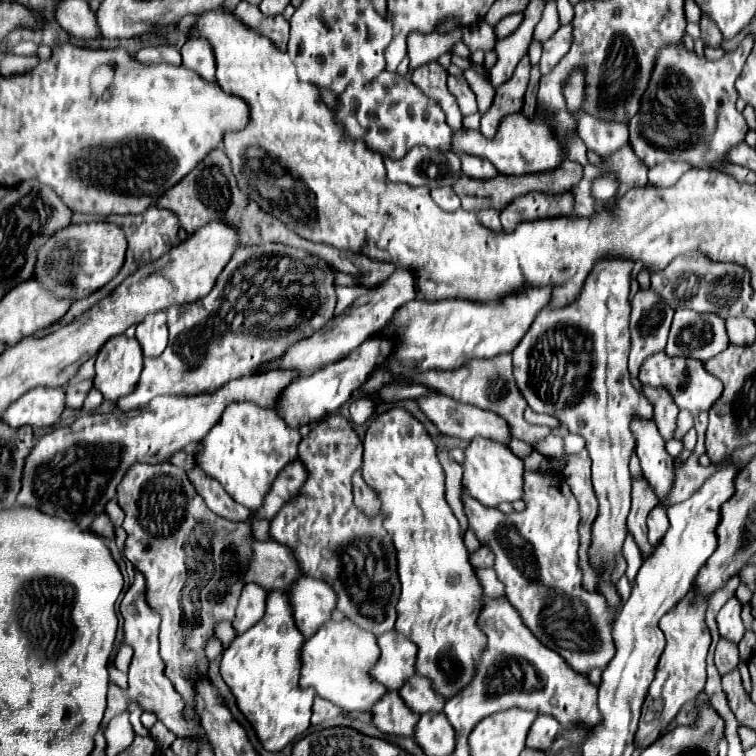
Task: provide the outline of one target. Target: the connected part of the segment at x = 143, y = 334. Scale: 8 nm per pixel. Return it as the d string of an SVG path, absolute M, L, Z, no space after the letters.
M165 312L145 316L145 320L137 324L137 334L135 336L137 336L145 356L159 356L167 346Z

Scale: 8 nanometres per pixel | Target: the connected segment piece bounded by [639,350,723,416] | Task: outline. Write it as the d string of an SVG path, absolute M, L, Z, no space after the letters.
M659 350L657 354L651 354L639 370L639 382L641 384L649 384L653 388L665 388L669 390L669 394L673 396L673 402L679 406L679 410L689 410L693 416L699 416L701 412L709 412L709 408L713 406L713 402L717 402L717 398L721 398L721 380L713 378L707 370L705 364L701 360L693 360L693 358L673 358L669 354L665 354L665 350Z

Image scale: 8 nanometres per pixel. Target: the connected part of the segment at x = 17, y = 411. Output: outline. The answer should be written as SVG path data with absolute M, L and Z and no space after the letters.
M33 388L15 400L1 420L13 428L23 424L49 428L61 418L65 408L65 388Z

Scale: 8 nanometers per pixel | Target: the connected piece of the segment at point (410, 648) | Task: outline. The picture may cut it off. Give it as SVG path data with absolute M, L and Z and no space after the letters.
M397 630L381 634L377 642L381 648L381 658L371 670L371 676L387 686L387 690L399 690L401 682L415 674L417 644L409 642L403 634L397 634Z

